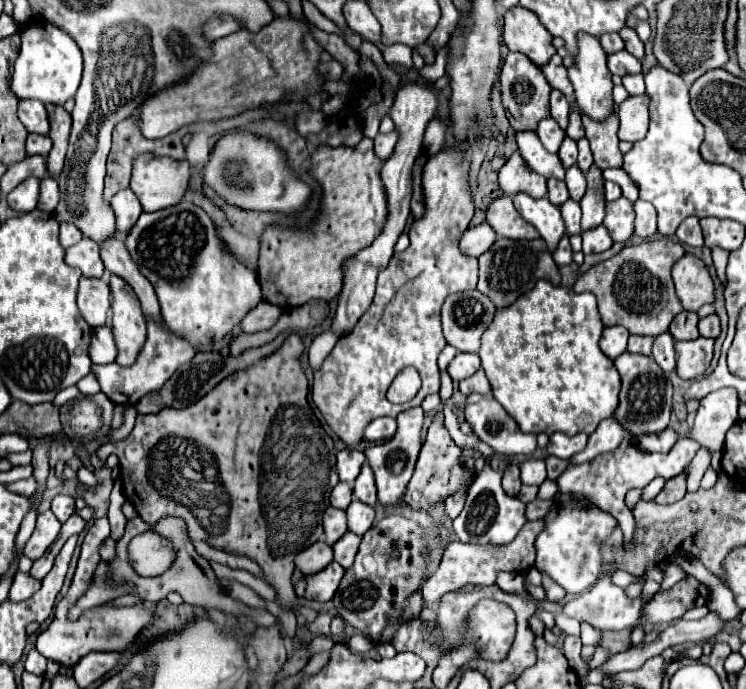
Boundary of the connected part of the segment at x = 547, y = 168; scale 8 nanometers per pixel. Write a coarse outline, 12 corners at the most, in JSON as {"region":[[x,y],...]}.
{"region":[[535,131],[517,133],[525,163],[545,179],[565,179],[557,155],[547,153]]}

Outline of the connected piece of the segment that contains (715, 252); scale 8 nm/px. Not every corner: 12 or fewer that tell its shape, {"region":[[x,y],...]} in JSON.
{"region":[[711,249],[719,279],[725,283],[727,251]]}

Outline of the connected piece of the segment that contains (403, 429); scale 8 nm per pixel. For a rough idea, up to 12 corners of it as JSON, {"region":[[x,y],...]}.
{"region":[[423,411],[397,415],[397,433],[365,449],[377,497],[405,495],[421,449]]}

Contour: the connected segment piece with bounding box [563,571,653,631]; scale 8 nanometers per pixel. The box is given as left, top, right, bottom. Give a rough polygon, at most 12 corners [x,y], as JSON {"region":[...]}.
{"region":[[613,571],[563,607],[567,617],[595,629],[635,625],[645,589],[629,599]]}

